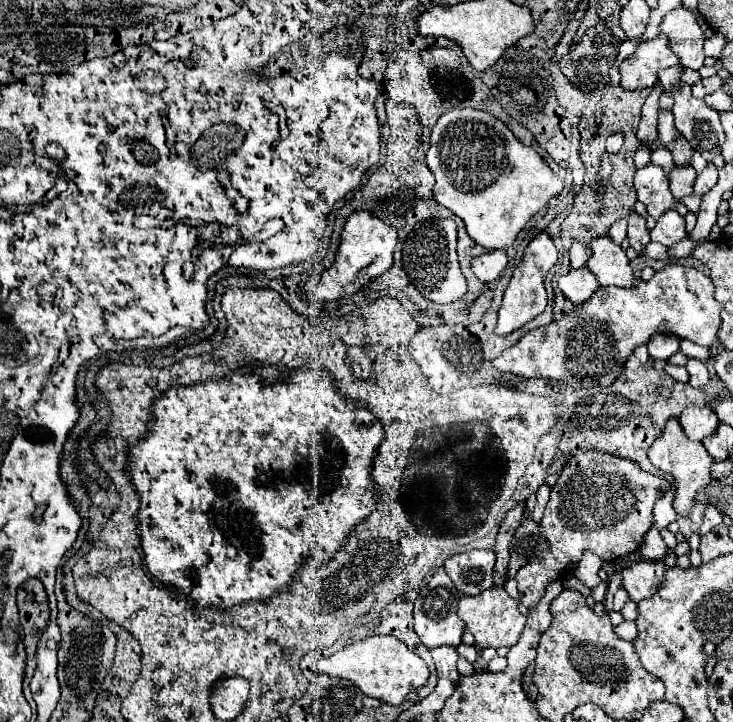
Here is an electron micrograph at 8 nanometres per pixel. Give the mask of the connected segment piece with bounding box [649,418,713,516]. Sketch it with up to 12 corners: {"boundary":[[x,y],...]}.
{"boundary":[[669,420],[649,448],[677,482],[677,516],[689,516],[709,484],[713,458]]}

